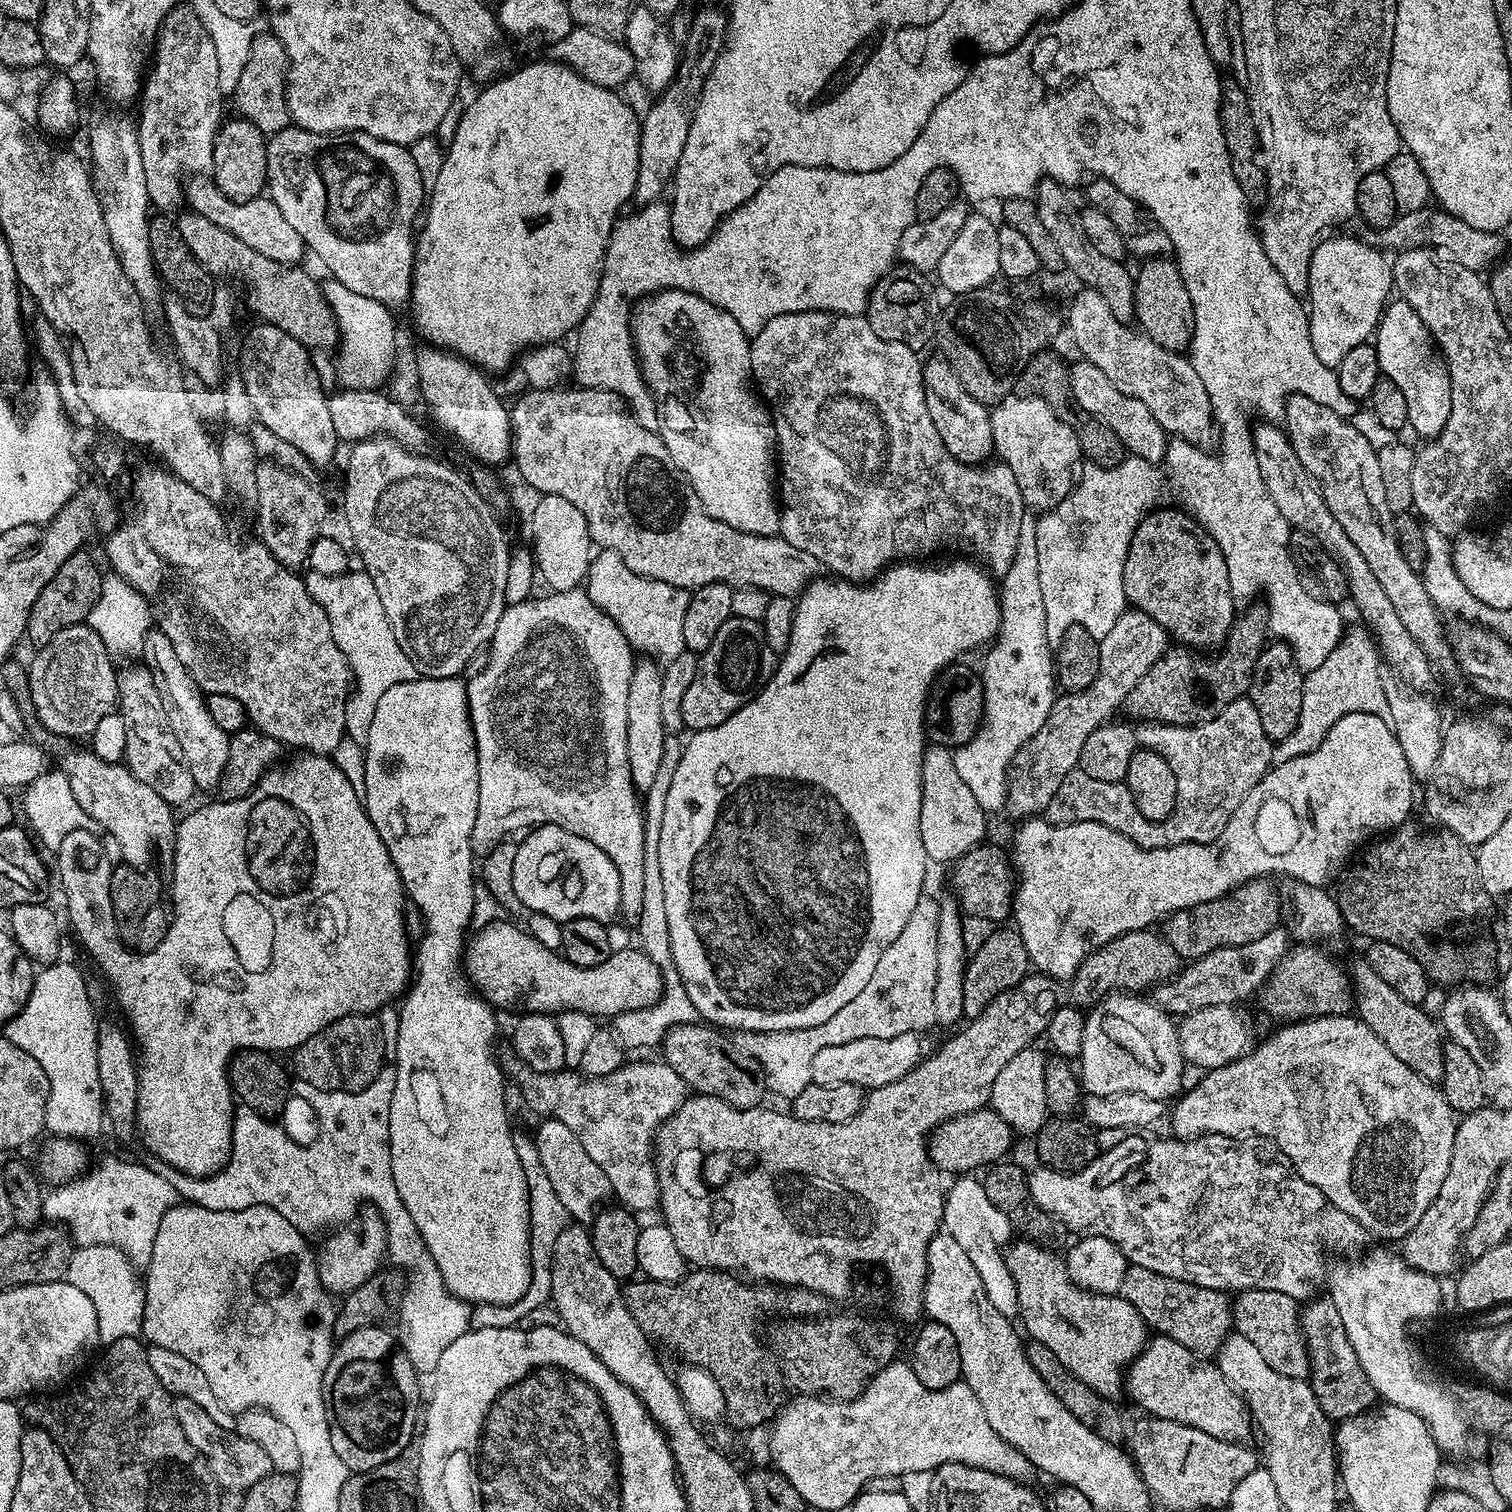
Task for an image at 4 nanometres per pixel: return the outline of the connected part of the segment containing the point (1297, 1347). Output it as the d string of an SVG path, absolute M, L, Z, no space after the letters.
M1248 1288L1232 1300L1232 1327L1250 1340L1251 1345L1266 1358L1271 1369L1289 1378L1307 1381L1312 1367L1304 1331L1300 1328L1301 1311L1301 1305L1290 1298L1290 1294L1282 1294L1278 1290Z

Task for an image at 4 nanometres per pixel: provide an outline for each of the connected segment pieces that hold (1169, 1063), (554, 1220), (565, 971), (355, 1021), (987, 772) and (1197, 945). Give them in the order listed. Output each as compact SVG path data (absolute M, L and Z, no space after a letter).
M1113 994L1104 997L1087 1013L1085 1037L1082 1038L1078 1055L1078 1062L1080 1062L1078 1075L1083 1091L1087 1095L1106 1097L1110 1094L1129 1092L1146 1094L1146 1098L1167 1101L1168 1096L1175 1097L1181 1091L1180 1079L1184 1076L1186 1065L1180 1049L1177 1021L1151 999L1143 1000L1144 998L1140 994Z
M520 1130L513 1131L514 1150L518 1150L518 1162L522 1162L522 1174L526 1174L528 1187L528 1233L530 1234L530 1254L532 1255L532 1277L528 1283L526 1294L518 1302L510 1306L499 1304L478 1304L471 1309L470 1322L472 1328L511 1328L517 1323L519 1316L528 1316L535 1308L549 1303L552 1295L552 1255L558 1242L558 1234L570 1223L568 1211L562 1206L558 1194L554 1194L554 1185L546 1174L546 1166L542 1166L542 1158L538 1158L535 1139Z
M488 924L473 940L471 937L467 941L462 967L469 985L493 1009L524 1008L520 1010L528 1014L580 1011L595 1018L615 1018L624 1011L650 1007L664 991L664 979L659 971L628 972L623 958L616 955L609 955L602 966L574 966L559 951L540 945L523 927Z
M376 1014L343 1016L318 1030L314 1038L306 1038L306 1042L295 1048L290 1056L295 1079L310 1082L310 1086L318 1086L318 1090L327 1092L360 1092L370 1086L386 1067L384 1028L380 1018Z
M1025 516L1019 530L1018 550L1015 551L1014 562L1004 577L1001 577L998 599L1000 601L1000 630L994 643L987 649L988 657L984 660L984 669L978 675L984 684L984 723L976 732L976 737L968 744L963 744L952 753L954 767L966 786L970 786L970 794L978 798L978 806L985 813L992 814L1005 807L1008 799L1008 774L1017 750L1027 740L1034 738L1038 730L1046 722L1052 704L1058 695L1058 685L1054 671L1054 648L1048 640L1050 634L1046 630L1046 608L1043 606L1042 588L1037 576L1037 542L1035 519Z
M1268 878L1248 880L1217 900L1192 904L1185 912L1173 911L1163 921L1164 939L1170 942L1170 946L1174 946L1181 958L1193 962L1219 948L1245 946L1248 942L1262 938L1274 930L1282 920L1282 903L1280 904L1280 896L1272 882Z

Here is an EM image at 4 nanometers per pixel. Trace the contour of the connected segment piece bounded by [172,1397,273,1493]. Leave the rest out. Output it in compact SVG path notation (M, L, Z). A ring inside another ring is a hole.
M178 1397L173 1399L172 1405L178 1426L182 1426L182 1434L186 1434L190 1446L194 1446L198 1454L202 1454L206 1466L212 1471L212 1476L221 1489L243 1493L254 1486L258 1478L266 1478L273 1472L270 1457L262 1451L262 1446L250 1442L250 1438L242 1438L235 1431L222 1429L198 1403L192 1402L190 1398Z

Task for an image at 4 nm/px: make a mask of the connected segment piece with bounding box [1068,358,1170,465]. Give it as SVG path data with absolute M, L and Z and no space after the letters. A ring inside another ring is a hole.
M1083 358L1077 361L1076 365L1073 363L1068 369L1068 387L1072 389L1072 399L1075 400L1076 407L1114 430L1114 434L1118 434L1118 438L1131 455L1159 465L1168 451L1170 437L1162 426L1158 426L1158 418L1154 418L1154 414L1150 414L1150 410L1146 410L1146 405L1138 402L1138 398L1122 394L1122 390L1114 387L1104 377L1102 370L1098 370L1098 366Z

